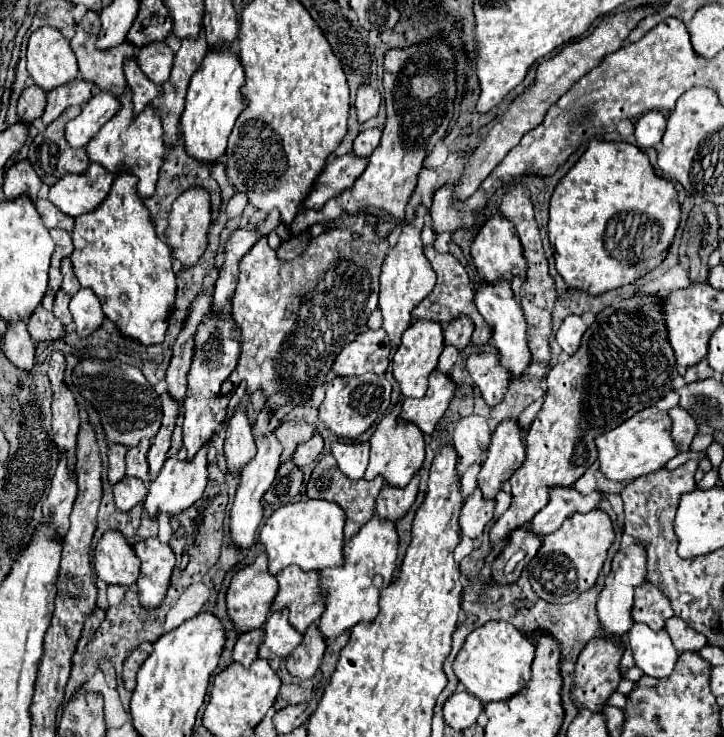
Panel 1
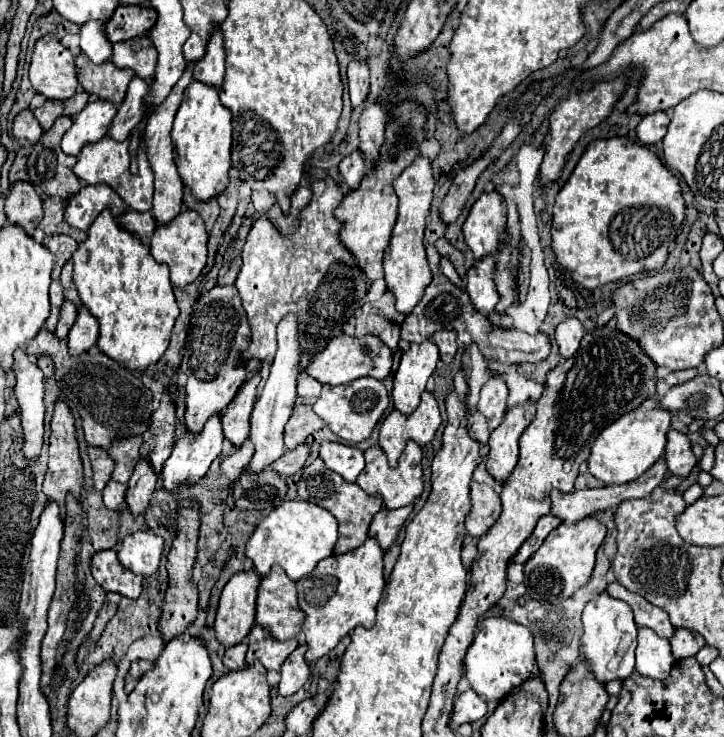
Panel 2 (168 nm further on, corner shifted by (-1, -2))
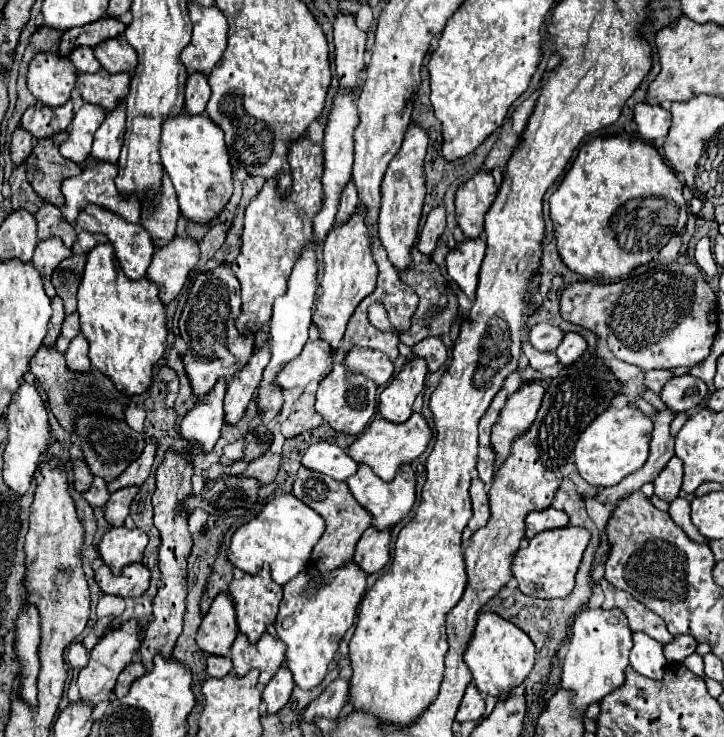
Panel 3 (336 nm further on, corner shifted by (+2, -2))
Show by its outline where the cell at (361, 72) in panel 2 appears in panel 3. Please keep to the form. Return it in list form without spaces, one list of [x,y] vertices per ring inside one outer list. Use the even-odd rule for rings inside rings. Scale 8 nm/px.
[[[339,14],[335,24],[335,70],[339,84],[349,90],[357,88],[359,72],[365,68],[365,32],[355,26],[355,18],[351,14]]]

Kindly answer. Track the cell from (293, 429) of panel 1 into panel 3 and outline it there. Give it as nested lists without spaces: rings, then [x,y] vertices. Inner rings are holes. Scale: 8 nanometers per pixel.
[[[303,392],[299,396],[299,400],[291,408],[289,418],[281,424],[281,434],[285,438],[295,438],[295,436],[303,434],[305,430],[317,428],[323,422],[323,418],[315,412],[313,402],[315,402],[315,394],[311,394],[311,392]]]

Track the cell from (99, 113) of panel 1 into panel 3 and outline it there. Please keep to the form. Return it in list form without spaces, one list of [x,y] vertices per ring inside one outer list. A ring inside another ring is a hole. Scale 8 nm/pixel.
[[[85,104],[75,112],[75,118],[71,122],[69,138],[61,142],[59,152],[61,156],[81,164],[89,158],[91,154],[91,144],[93,144],[93,134],[105,120],[105,110],[97,104]]]

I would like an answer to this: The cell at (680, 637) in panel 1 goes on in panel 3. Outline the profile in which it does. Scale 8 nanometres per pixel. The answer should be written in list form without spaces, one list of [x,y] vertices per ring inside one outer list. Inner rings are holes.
[[[683,634],[683,636],[675,636],[669,644],[665,644],[663,652],[667,662],[683,662],[689,654],[695,652],[695,648],[697,648],[697,640],[689,634]]]

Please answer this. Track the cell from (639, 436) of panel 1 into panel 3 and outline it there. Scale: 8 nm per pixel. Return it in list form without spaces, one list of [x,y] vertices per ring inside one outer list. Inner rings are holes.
[[[625,406],[621,410],[609,408],[593,426],[589,426],[585,432],[581,432],[581,438],[577,440],[575,454],[575,466],[577,472],[595,486],[607,488],[621,482],[625,476],[637,472],[649,456],[649,442],[651,442],[651,430],[653,420],[647,418],[637,406]]]

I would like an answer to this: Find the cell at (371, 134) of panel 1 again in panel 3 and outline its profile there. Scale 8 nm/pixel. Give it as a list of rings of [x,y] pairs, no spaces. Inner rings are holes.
[[[353,180],[347,182],[347,186],[341,192],[341,200],[339,200],[339,208],[337,208],[337,216],[335,216],[335,224],[345,222],[353,210],[359,206],[359,196],[357,196],[357,188],[353,184]]]

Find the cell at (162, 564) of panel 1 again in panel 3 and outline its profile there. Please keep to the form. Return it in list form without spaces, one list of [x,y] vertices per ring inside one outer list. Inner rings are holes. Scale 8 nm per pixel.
[[[119,526],[119,528],[111,528],[103,536],[99,544],[99,554],[113,572],[119,572],[127,564],[141,562],[147,542],[149,536],[143,530],[139,528],[129,530],[125,526]]]

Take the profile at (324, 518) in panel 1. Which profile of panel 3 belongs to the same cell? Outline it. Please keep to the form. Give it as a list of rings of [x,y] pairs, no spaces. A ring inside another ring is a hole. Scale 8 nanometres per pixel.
[[[285,494],[267,502],[265,508],[253,520],[237,528],[237,532],[231,538],[227,556],[233,562],[233,566],[245,570],[247,574],[257,574],[257,570],[261,570],[263,564],[269,564],[273,580],[283,586],[309,566],[311,552],[323,532],[323,518],[315,510],[309,510],[309,506],[305,506],[293,494]]]

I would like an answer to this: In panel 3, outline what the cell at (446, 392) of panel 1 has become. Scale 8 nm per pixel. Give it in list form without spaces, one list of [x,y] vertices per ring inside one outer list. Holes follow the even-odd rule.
[[[415,412],[403,424],[395,424],[395,422],[389,422],[385,418],[375,418],[369,424],[369,428],[347,448],[347,452],[355,462],[369,464],[381,480],[389,482],[389,480],[393,480],[393,476],[401,464],[411,462],[425,452],[431,436],[433,436],[433,432],[431,432],[431,428],[429,428],[429,424],[421,412]]]

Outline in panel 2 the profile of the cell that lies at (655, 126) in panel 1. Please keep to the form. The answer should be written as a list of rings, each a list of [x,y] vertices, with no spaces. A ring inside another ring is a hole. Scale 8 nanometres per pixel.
[[[666,112],[644,114],[642,122],[636,126],[636,136],[644,146],[624,138],[590,142],[572,176],[556,196],[552,218],[552,248],[556,252],[556,260],[570,272],[574,282],[588,290],[608,282],[628,280],[642,272],[658,270],[668,258],[668,248],[676,238],[678,224],[684,220],[686,206],[678,178],[660,162],[652,150],[646,148],[658,144],[664,138],[668,122],[670,118]]]

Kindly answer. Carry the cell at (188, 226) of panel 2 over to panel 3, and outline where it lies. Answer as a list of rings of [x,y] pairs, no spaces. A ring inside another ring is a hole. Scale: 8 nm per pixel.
[[[175,236],[167,246],[155,248],[147,278],[159,286],[159,298],[169,304],[183,288],[189,272],[199,262],[199,242],[191,236]]]

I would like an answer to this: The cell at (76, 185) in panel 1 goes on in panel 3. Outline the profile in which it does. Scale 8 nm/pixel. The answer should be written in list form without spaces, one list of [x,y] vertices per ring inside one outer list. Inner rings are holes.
[[[89,204],[85,206],[85,210],[81,210],[81,214],[77,216],[77,226],[81,230],[87,230],[87,232],[99,232],[99,234],[107,234],[109,236],[109,242],[113,242],[115,246],[115,256],[121,264],[121,268],[127,272],[129,278],[137,280],[137,278],[143,278],[145,272],[147,272],[147,266],[151,264],[151,256],[153,256],[153,250],[155,250],[155,244],[153,240],[149,238],[147,230],[141,226],[141,224],[129,224],[125,218],[121,218],[119,214],[113,214],[111,210],[105,210],[97,204]]]

